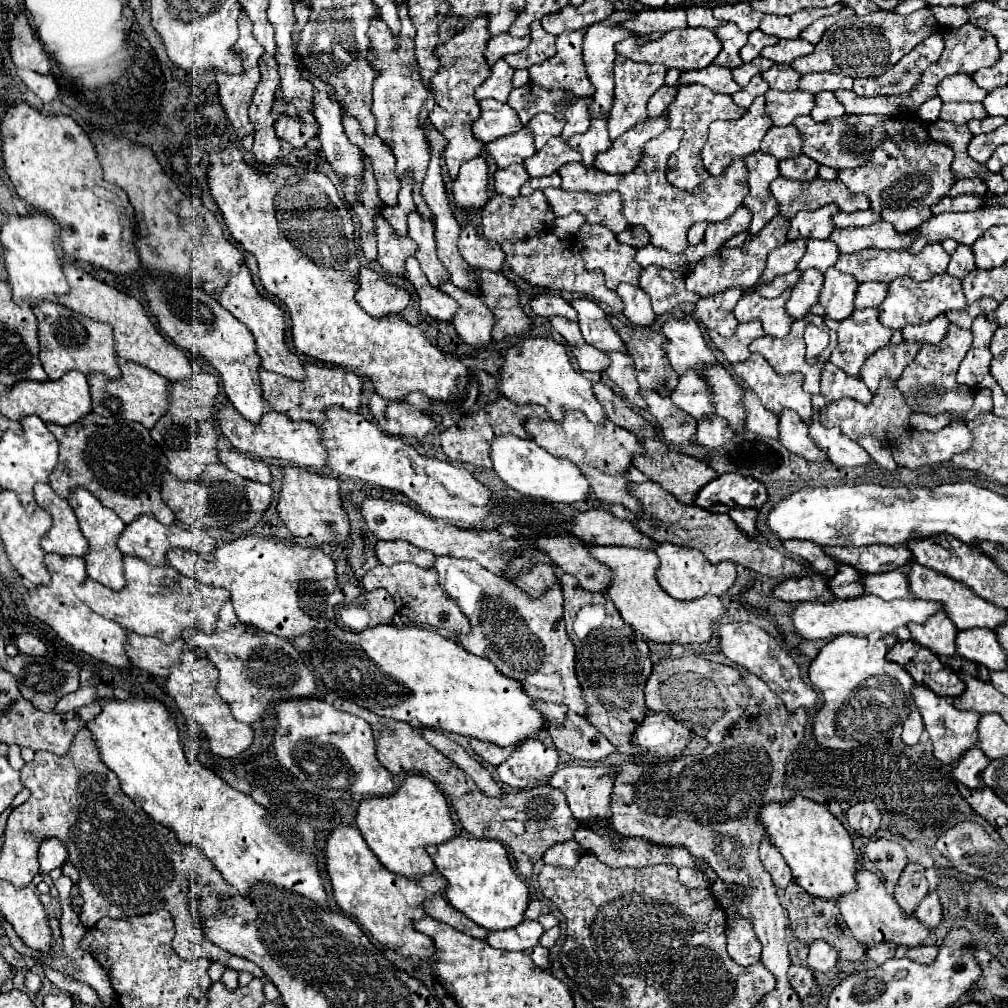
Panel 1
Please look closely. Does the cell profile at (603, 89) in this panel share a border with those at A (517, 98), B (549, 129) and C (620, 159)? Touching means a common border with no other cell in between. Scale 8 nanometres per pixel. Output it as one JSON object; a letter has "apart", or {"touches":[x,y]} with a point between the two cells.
{"A":{"touches":[589,106]},"B":"apart","C":"apart"}

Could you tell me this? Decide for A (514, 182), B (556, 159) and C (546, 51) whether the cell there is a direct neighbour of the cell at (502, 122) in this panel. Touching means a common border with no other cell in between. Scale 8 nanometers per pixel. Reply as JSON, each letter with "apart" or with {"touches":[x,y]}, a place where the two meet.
{"A":"apart","B":"apart","C":"apart"}

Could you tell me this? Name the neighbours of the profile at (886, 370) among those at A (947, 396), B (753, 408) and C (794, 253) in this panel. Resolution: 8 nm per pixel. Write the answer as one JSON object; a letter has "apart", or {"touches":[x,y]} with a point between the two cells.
{"A":{"touches":[909,362]},"B":"apart","C":"apart"}

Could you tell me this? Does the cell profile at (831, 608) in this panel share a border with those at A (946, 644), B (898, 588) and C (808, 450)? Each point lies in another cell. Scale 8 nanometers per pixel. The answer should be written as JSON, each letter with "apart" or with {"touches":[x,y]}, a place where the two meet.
{"A":{"touches":[926,619]},"B":{"touches":[885,599]},"C":"apart"}

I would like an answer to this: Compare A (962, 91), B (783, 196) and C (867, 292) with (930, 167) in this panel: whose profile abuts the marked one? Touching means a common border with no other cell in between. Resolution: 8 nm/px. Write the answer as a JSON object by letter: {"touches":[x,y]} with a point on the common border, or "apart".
{"A":"apart","B":{"touches":[855,193]},"C":"apart"}

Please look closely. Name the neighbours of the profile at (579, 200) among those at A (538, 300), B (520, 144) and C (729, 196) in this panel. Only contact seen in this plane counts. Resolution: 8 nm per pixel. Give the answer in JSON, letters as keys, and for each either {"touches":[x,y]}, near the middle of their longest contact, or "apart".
{"A":"apart","B":"apart","C":{"touches":[602,193]}}

